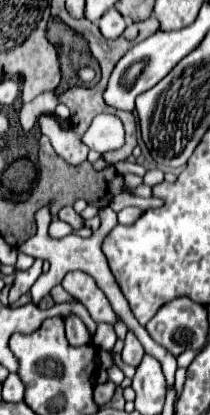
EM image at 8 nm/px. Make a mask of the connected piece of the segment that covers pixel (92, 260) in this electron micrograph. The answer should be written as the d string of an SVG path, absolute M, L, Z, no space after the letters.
M49 205L44 206L42 210L38 210L38 214L36 214L36 224L38 224L36 236L32 236L30 240L26 240L26 242L18 248L20 252L24 252L24 254L28 254L28 256L32 256L32 258L40 258L40 260L44 260L44 262L50 264L49 271L42 273L32 286L32 290L30 290L32 300L34 300L34 304L38 304L38 302L42 300L42 296L46 296L56 284L60 284L62 278L64 278L68 272L72 272L72 270L82 270L82 272L90 274L90 276L96 280L96 284L102 288L102 292L106 294L106 298L110 300L114 312L128 324L128 328L134 330L134 334L136 334L138 340L142 342L146 354L156 356L156 358L162 362L162 370L164 370L164 376L166 376L166 380L168 380L168 386L172 386L172 384L174 384L174 372L176 372L176 358L174 358L166 348L162 348L160 344L156 344L156 342L148 336L148 332L136 322L136 318L130 314L128 300L124 298L120 286L116 284L116 280L114 280L114 276L112 276L112 272L110 272L110 268L108 268L108 260L106 260L106 256L102 254L102 242L104 242L104 238L110 234L110 230L112 230L114 226L118 226L116 212L110 210L110 208L104 208L104 210L100 210L100 218L102 218L102 226L100 226L90 238L80 238L80 236L76 236L76 234L70 234L70 236L66 236L66 238L62 238L62 240L56 240L56 238L52 238L52 236L48 234L48 226L50 226L52 221Z

